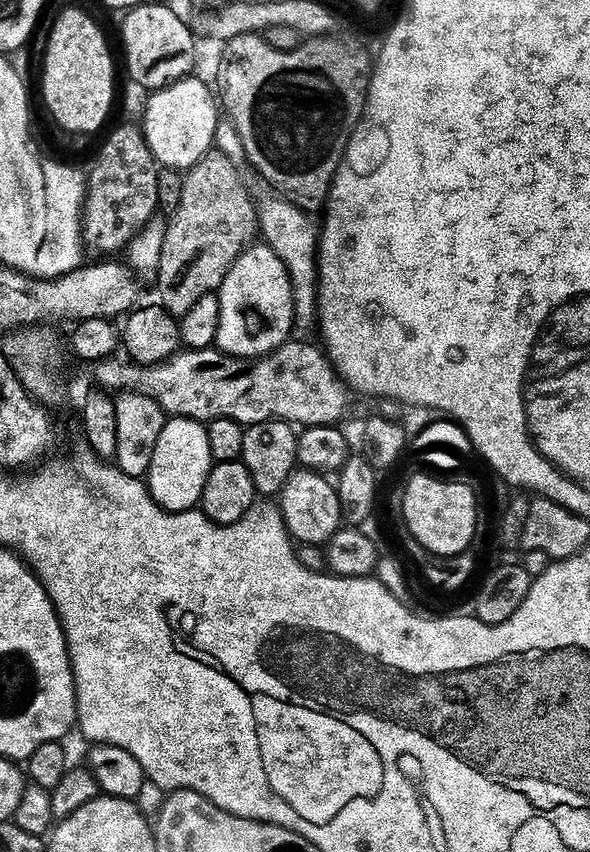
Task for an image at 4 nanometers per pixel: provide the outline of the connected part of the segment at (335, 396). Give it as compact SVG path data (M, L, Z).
M292 342L281 348L275 357L280 364L280 412L300 416L300 426L308 420L324 420L328 426L336 426L348 408L349 393L327 355L317 348Z

